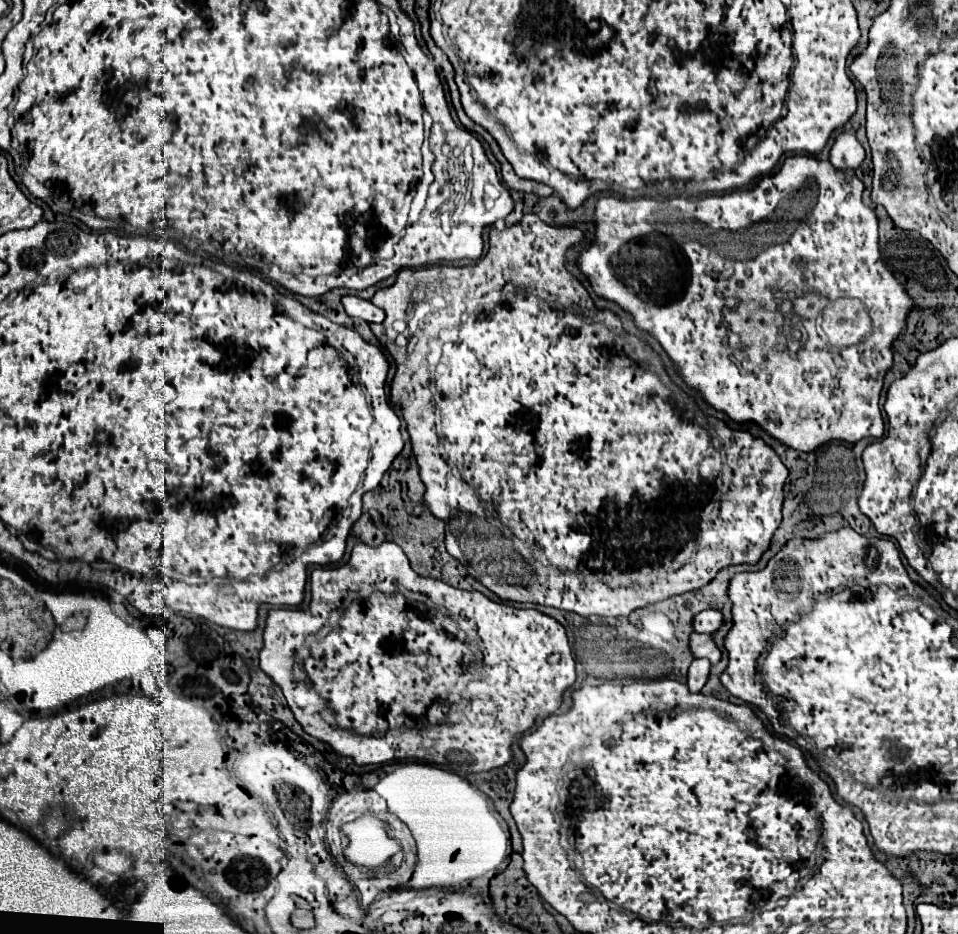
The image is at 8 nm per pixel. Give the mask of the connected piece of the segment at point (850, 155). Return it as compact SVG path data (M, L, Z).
M840 134L830 150L830 162L834 168L860 168L864 162L864 148L852 134Z

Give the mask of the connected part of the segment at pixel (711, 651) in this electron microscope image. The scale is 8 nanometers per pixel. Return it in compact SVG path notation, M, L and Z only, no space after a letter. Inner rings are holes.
M690 634L690 652L694 658L708 658L710 664L716 664L720 660L720 650L712 642L710 634Z

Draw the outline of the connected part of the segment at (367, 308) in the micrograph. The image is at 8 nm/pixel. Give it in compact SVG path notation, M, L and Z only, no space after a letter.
M342 296L342 306L348 316L360 318L364 322L382 322L384 320L384 310L374 306L370 300L362 300L358 296Z

